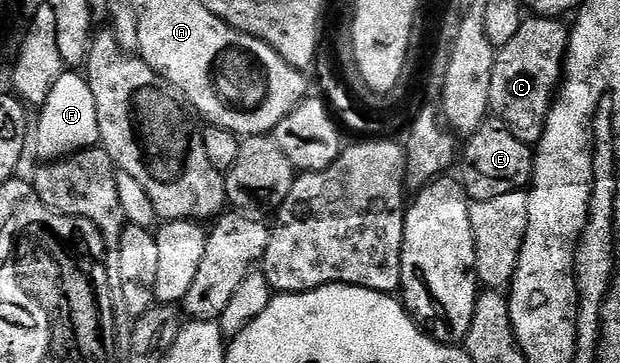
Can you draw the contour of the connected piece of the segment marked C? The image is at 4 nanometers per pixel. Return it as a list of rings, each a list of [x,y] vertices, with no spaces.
[[[529,17],[519,25],[519,33],[496,52],[491,73],[490,112],[519,137],[535,145],[543,137],[545,122],[557,89],[561,85],[565,55],[569,51],[570,28],[557,17]]]

